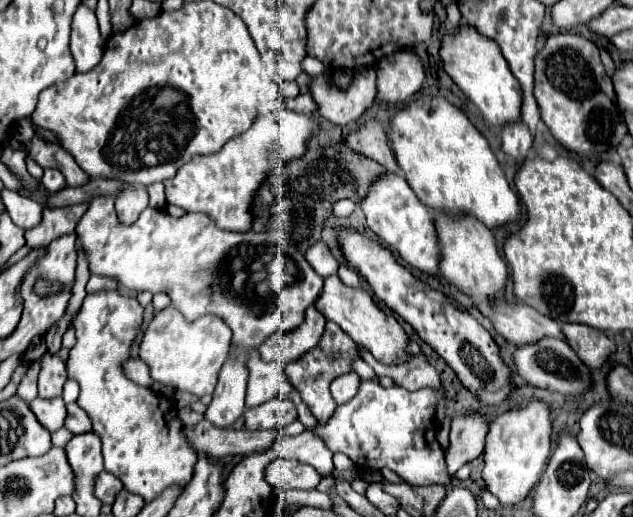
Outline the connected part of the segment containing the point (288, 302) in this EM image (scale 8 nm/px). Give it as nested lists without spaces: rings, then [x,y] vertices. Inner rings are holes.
[[[97,197],[91,201],[87,213],[77,225],[77,241],[83,245],[89,269],[95,275],[107,275],[117,279],[121,285],[135,291],[151,291],[151,293],[167,293],[171,297],[173,307],[177,307],[189,321],[195,321],[203,315],[221,317],[233,331],[233,345],[229,349],[229,357],[219,371],[219,383],[213,393],[213,401],[205,413],[205,419],[215,427],[229,427],[243,415],[245,405],[245,389],[247,389],[247,359],[253,349],[257,349],[271,335],[281,331],[293,331],[305,321],[307,307],[315,305],[319,295],[323,293],[323,277],[319,277],[311,265],[307,265],[301,251],[287,245],[277,231],[273,233],[231,233],[219,229],[209,217],[203,213],[185,213],[175,219],[167,211],[145,209],[135,225],[125,227],[119,225],[115,209],[115,199]]]

